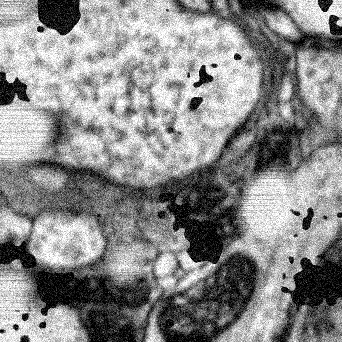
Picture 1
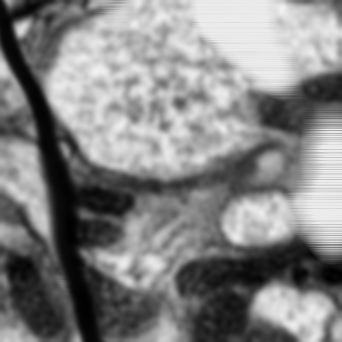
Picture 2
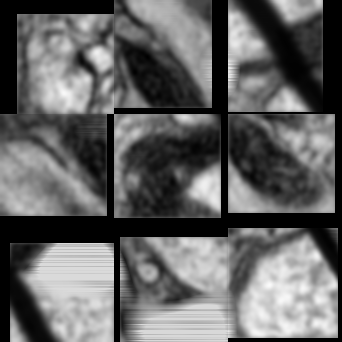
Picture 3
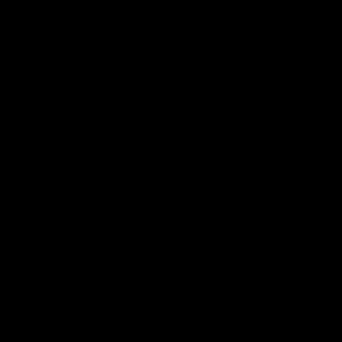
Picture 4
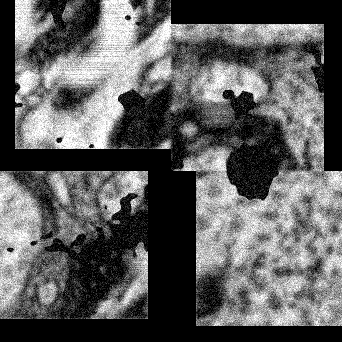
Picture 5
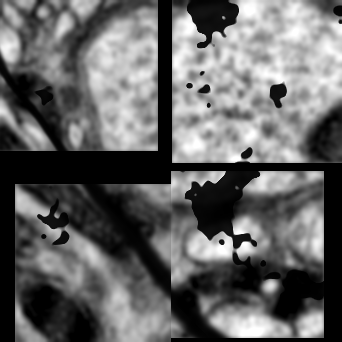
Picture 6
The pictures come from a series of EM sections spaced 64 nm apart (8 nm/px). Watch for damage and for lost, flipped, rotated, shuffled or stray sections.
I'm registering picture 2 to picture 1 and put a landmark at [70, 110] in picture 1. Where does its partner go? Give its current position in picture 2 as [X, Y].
[239, 93]

